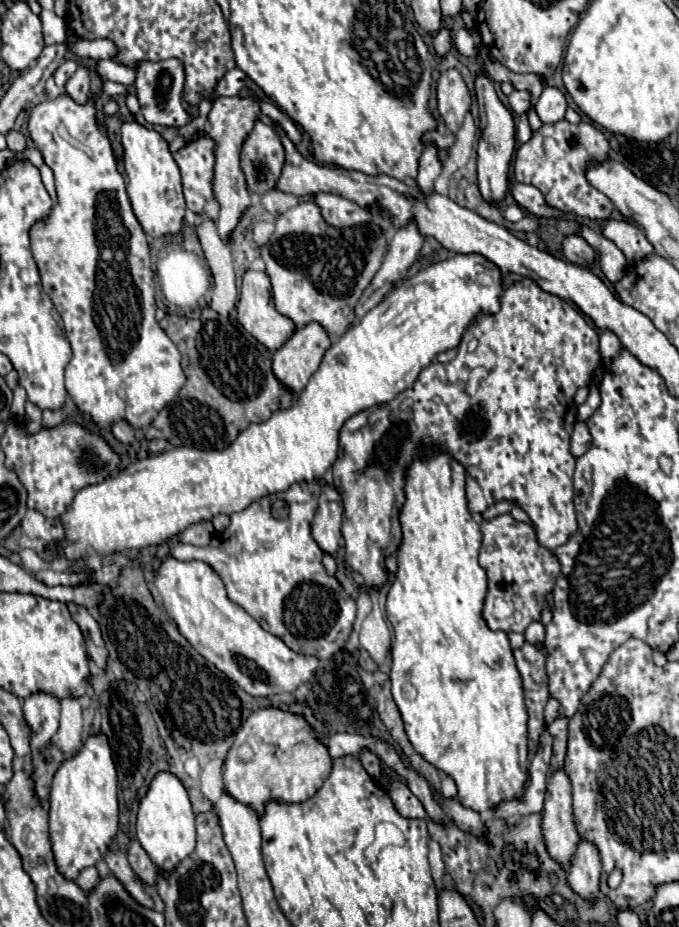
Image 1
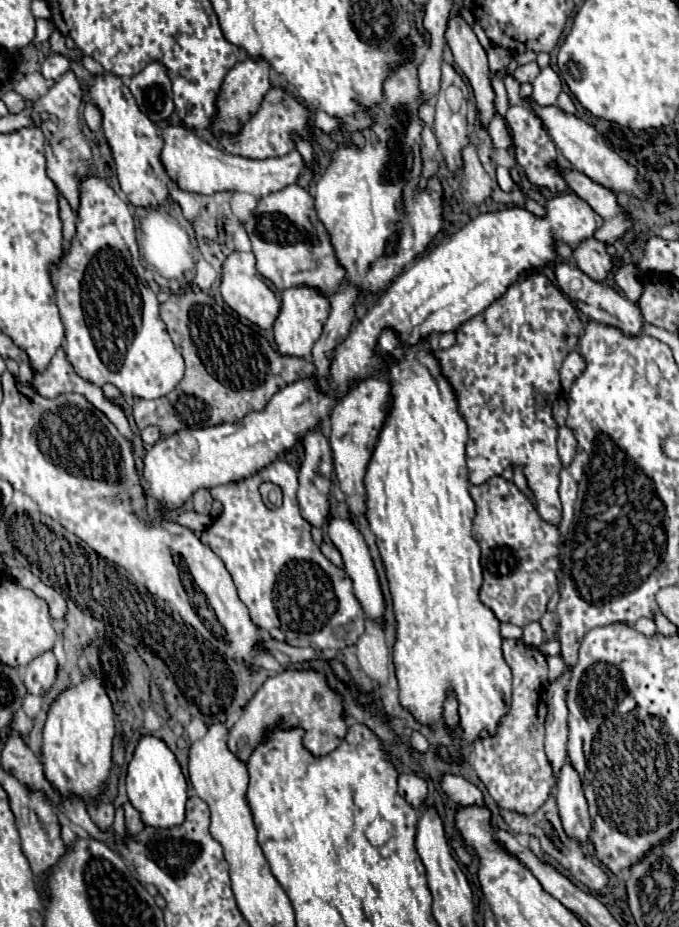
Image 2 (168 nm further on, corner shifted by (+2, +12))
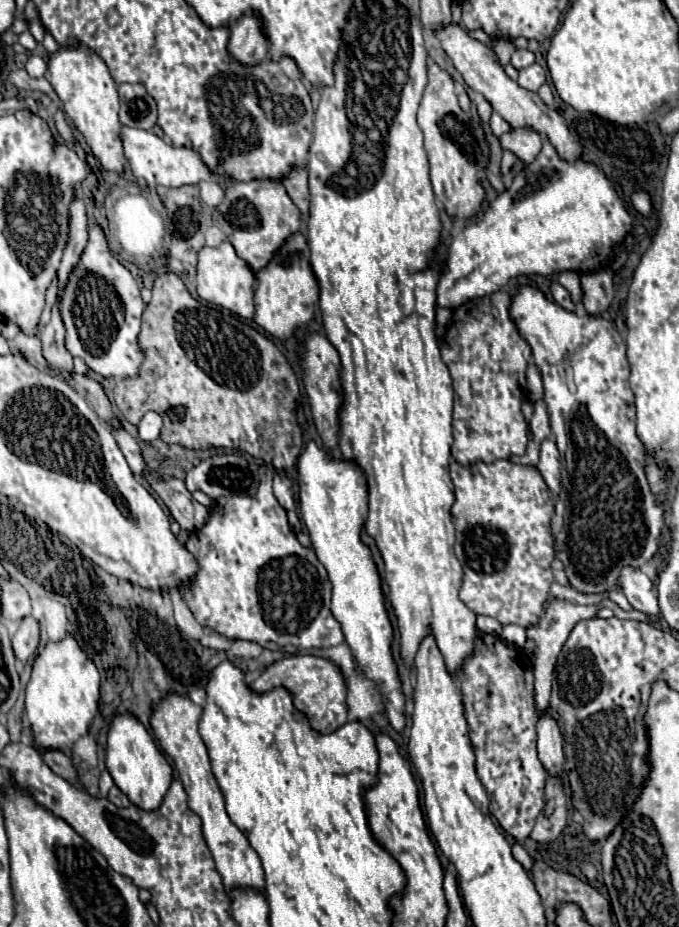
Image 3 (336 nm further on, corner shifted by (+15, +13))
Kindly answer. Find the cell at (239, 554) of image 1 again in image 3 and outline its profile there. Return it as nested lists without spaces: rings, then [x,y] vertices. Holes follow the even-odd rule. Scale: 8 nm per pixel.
[[[259,467],[259,477],[261,477],[261,483],[259,483],[259,491],[253,495],[253,497],[243,497],[243,495],[235,495],[235,497],[219,497],[211,509],[211,517],[209,521],[205,523],[205,527],[201,527],[199,531],[191,533],[191,537],[187,539],[185,547],[189,553],[193,553],[197,565],[199,565],[199,571],[191,577],[191,581],[183,583],[181,587],[181,599],[183,603],[189,607],[189,611],[193,613],[193,617],[205,625],[205,627],[211,627],[215,629],[217,633],[225,635],[227,639],[245,639],[245,641],[253,641],[253,643],[259,643],[261,647],[265,649],[281,649],[281,651],[287,651],[287,649],[295,649],[295,651],[301,651],[301,649],[325,649],[325,647],[333,647],[333,645],[339,645],[343,643],[343,633],[341,633],[341,625],[333,619],[331,615],[331,609],[329,609],[329,603],[331,603],[331,583],[327,579],[327,571],[325,567],[319,563],[319,559],[315,557],[315,551],[309,549],[309,547],[303,547],[295,533],[291,531],[289,527],[289,521],[287,521],[287,513],[285,509],[277,503],[275,495],[273,495],[273,487],[271,487],[271,479],[273,479],[273,467]]]

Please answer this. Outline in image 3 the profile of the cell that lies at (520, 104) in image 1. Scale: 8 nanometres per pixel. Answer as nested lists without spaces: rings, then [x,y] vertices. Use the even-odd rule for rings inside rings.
[[[515,49],[515,53],[511,55],[511,65],[515,69],[523,69],[523,67],[531,65],[533,61],[535,61],[535,57],[533,57],[533,53],[529,49]]]

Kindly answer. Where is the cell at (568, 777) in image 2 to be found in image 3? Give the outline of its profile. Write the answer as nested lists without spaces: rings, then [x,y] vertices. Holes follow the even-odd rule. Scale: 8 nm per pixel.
[[[549,711],[541,713],[537,721],[537,749],[541,763],[551,775],[563,773],[563,735]]]

